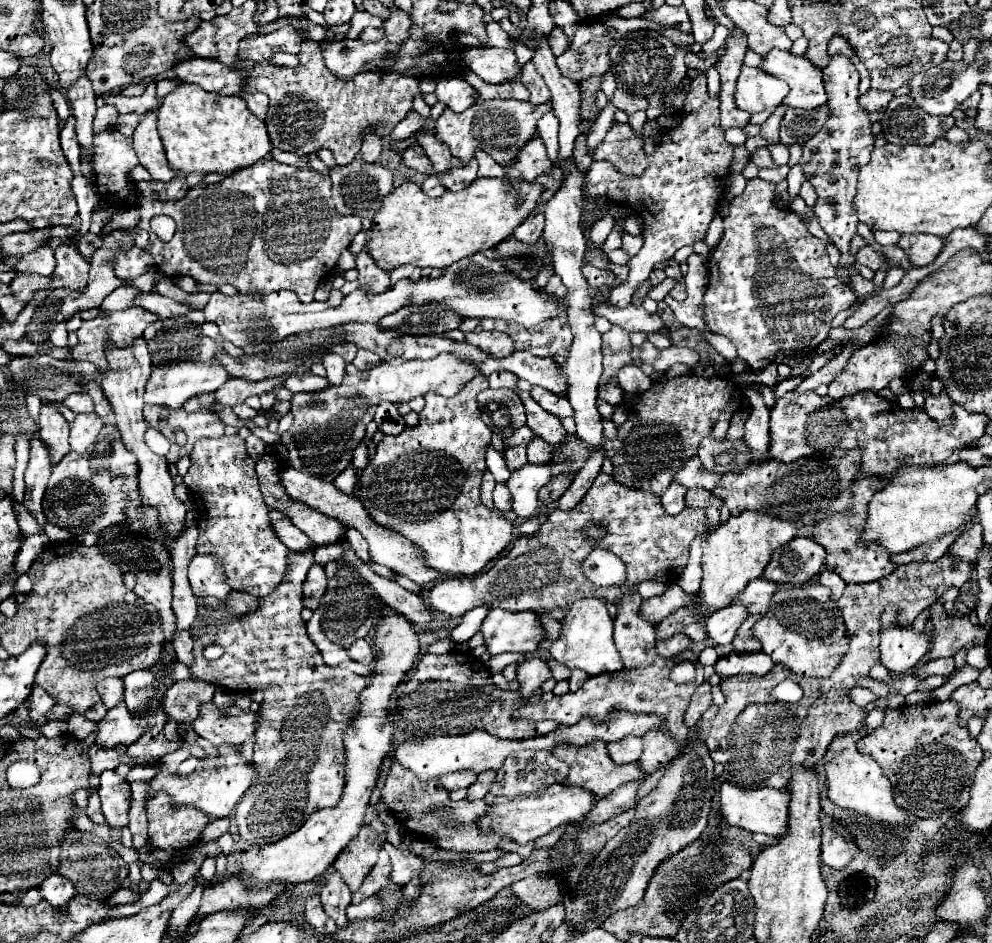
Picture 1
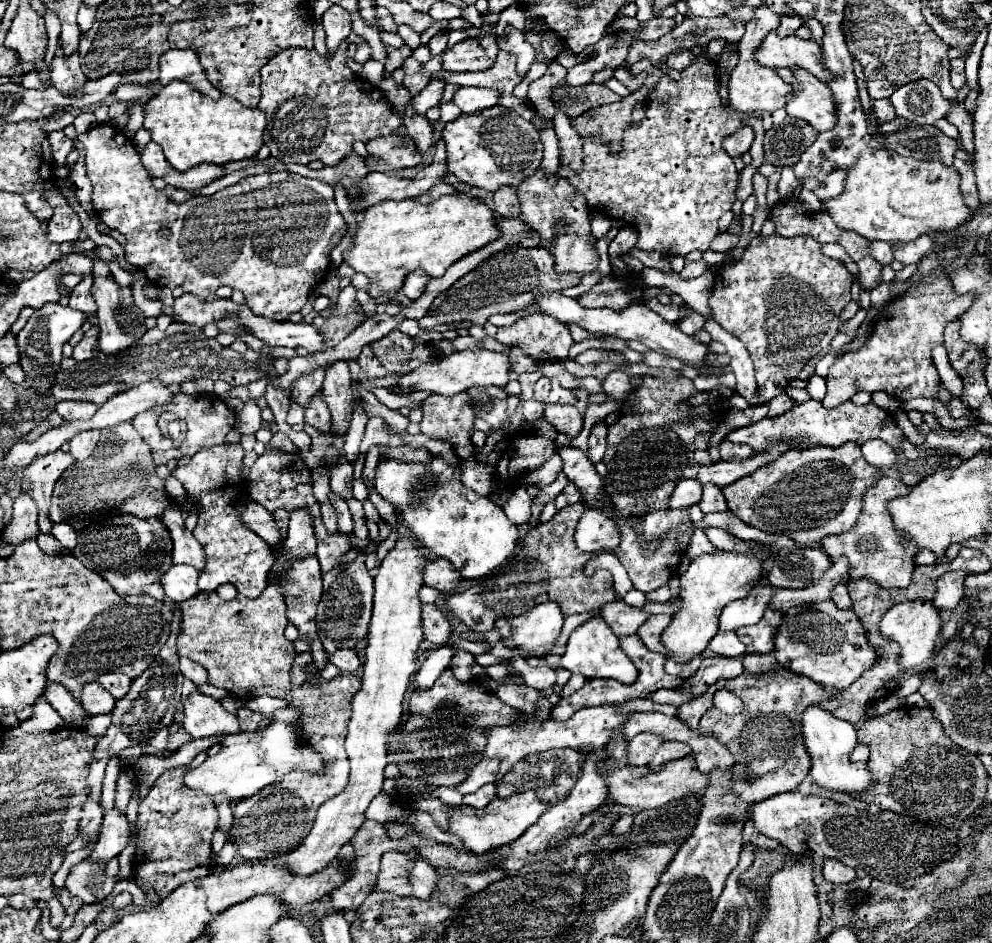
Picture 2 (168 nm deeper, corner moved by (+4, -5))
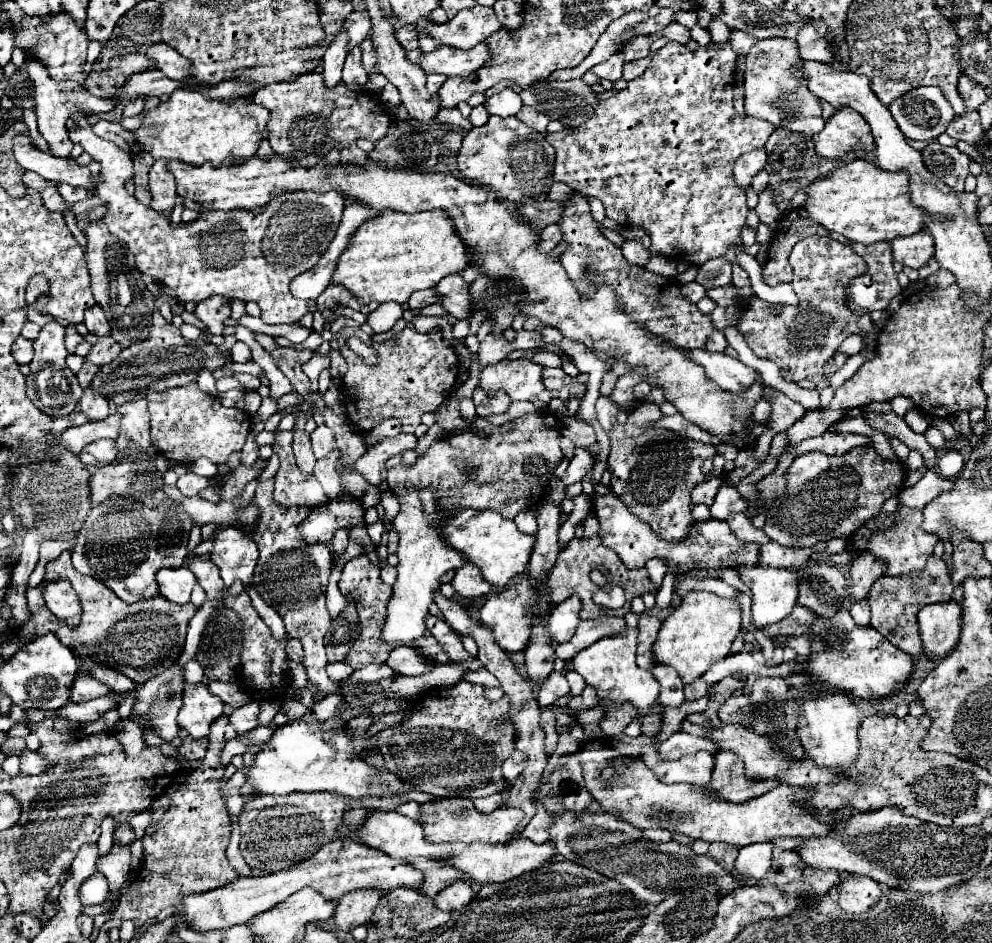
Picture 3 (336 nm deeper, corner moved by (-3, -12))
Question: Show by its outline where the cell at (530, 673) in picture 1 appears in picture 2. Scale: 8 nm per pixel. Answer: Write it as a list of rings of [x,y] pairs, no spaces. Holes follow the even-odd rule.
[[[511,658],[511,660],[503,660],[503,664],[507,664],[527,686],[533,686],[535,690],[545,690],[549,686],[555,684],[555,670],[549,666],[529,666],[525,658]]]

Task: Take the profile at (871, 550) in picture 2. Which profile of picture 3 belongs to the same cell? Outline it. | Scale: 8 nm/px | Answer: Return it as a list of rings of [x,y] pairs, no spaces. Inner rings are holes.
[[[898,507],[894,513],[884,515],[880,513],[878,517],[872,517],[862,525],[848,541],[854,547],[860,547],[862,551],[874,553],[878,559],[882,559],[888,565],[886,575],[910,575],[912,571],[918,571],[926,565],[926,559],[932,555],[934,545],[938,543],[938,537],[932,533],[922,531],[922,511],[910,509],[910,507]]]

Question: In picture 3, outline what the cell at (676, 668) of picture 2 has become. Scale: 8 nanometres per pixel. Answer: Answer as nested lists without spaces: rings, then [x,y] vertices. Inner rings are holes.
[[[696,679],[692,685],[686,685],[686,699],[688,701],[696,701],[700,697],[704,697],[708,693],[708,685],[704,683],[704,679]]]

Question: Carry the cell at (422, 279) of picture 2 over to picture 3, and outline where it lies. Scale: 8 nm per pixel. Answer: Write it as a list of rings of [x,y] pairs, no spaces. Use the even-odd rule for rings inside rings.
[[[450,275],[444,277],[438,287],[442,297],[442,307],[452,313],[456,319],[470,319],[470,283],[462,279],[462,275]]]

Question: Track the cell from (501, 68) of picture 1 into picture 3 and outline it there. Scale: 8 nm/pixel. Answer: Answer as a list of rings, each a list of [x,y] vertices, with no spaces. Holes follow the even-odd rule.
[[[480,43],[466,51],[440,45],[430,53],[422,53],[422,49],[407,51],[406,57],[410,59],[410,63],[416,63],[424,73],[442,73],[446,77],[458,75],[468,77],[490,59],[490,51],[486,43]]]

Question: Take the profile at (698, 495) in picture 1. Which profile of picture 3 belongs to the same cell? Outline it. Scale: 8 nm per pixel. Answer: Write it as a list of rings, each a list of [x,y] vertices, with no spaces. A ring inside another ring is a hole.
[[[722,485],[722,489],[714,499],[714,505],[710,507],[710,513],[714,519],[724,521],[730,513],[738,513],[746,509],[748,509],[748,501],[738,493],[738,489],[730,485]]]

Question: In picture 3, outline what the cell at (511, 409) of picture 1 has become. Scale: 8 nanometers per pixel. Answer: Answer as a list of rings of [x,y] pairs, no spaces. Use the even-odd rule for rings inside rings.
[[[476,389],[472,397],[474,397],[476,411],[480,417],[488,417],[494,413],[506,413],[512,403],[506,393],[494,393],[494,391],[484,391],[484,389]]]

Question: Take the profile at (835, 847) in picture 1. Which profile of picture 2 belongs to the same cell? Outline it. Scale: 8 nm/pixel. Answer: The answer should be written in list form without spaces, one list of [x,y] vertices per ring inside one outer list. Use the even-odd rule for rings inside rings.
[[[825,858],[823,876],[825,876],[825,880],[829,880],[833,884],[847,884],[847,882],[851,882],[857,876],[857,872],[855,872],[855,868],[849,868],[843,862]]]

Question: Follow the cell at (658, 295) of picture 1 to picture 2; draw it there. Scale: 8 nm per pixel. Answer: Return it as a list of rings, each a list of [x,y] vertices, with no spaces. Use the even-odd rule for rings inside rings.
[[[701,260],[701,262],[687,262],[685,268],[679,272],[679,276],[681,276],[681,278],[697,278],[697,276],[701,276],[705,270],[707,270],[707,264],[705,264],[703,260]]]

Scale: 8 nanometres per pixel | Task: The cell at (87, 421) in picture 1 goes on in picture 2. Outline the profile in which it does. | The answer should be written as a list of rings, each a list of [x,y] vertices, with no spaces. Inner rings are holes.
[[[85,430],[85,432],[75,434],[75,438],[71,438],[71,442],[69,442],[71,456],[75,460],[79,460],[79,462],[85,460],[85,458],[89,458],[91,452],[93,452],[93,448],[99,442],[99,436],[101,436],[99,430]]]

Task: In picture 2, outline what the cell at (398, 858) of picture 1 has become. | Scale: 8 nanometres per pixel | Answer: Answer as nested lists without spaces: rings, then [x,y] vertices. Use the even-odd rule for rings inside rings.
[[[417,858],[413,862],[413,866],[409,870],[409,882],[411,882],[415,898],[427,900],[433,894],[433,890],[437,888],[437,880],[439,880],[439,874],[433,866],[423,862],[421,858]]]

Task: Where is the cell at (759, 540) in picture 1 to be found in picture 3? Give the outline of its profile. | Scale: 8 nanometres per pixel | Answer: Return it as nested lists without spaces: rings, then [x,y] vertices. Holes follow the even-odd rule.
[[[690,591],[678,609],[662,623],[658,639],[652,647],[654,663],[670,665],[676,669],[684,685],[702,677],[712,663],[730,655],[730,645],[740,633],[740,607],[738,601],[728,601],[708,591]]]

